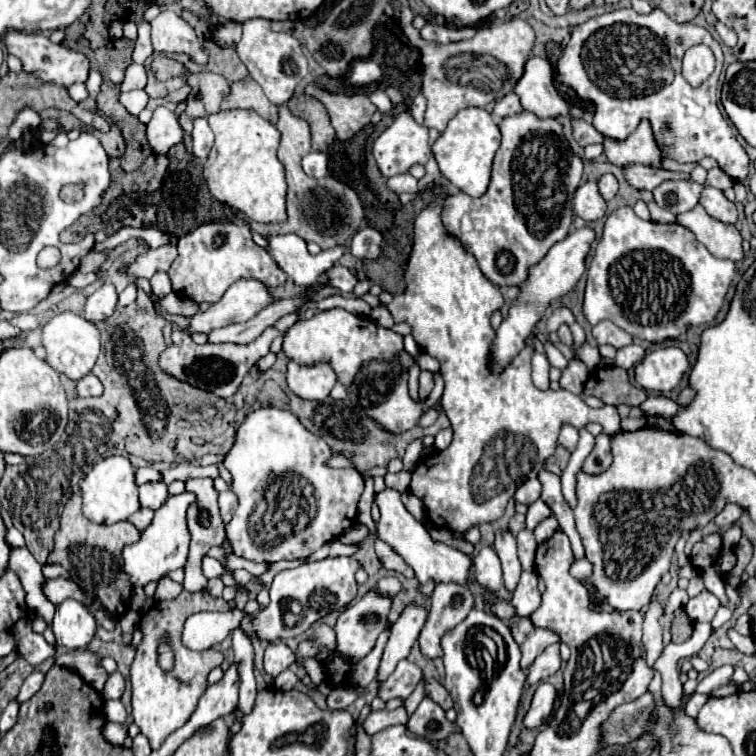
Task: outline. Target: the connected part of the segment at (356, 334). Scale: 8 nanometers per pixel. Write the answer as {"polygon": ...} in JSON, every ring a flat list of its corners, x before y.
{"polygon":[[333,308,333,310,323,310,313,314,311,318,301,316,283,336,283,352,287,358,299,362,299,364,315,364,315,362,333,362,333,370,337,378,349,386,361,364,377,358,377,360,393,360,393,356,399,352,401,354,401,364,409,368,413,364,413,358,405,354,403,350,403,336,395,334,389,328,377,326,369,318,355,316,343,308]]}

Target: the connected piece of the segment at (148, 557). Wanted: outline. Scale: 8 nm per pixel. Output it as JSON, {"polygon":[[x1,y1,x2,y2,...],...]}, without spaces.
{"polygon":[[183,492,177,496,171,496,153,516,151,526,141,534,139,542,127,546,123,550,123,568,125,572,131,576,133,586,145,586,153,580,159,580,161,576,165,576,169,570,177,570,185,566,187,560,187,552,189,552,189,530,187,530,187,508,189,504,193,504,195,494,191,492]]}

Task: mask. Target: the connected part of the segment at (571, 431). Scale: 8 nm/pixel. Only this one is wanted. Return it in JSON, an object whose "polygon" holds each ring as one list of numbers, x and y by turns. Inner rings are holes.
{"polygon":[[563,426,561,428,561,434,559,434,559,444,563,448,567,448,569,452,573,452,577,448,577,440,579,440,579,434,573,426]]}

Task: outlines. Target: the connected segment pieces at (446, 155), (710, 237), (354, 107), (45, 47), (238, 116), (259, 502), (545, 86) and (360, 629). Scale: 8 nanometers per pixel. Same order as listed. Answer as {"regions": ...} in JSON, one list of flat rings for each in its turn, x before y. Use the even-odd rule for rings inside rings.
{"regions":[[[465,108,465,110,459,110,457,116,447,124,445,132,439,134,431,150,435,154,441,174,453,186,457,186,461,192,469,196,481,196,489,186,491,162,499,148,499,142,501,142,501,134,491,114,483,108]],[[697,204,693,210,679,214,677,222,685,228,689,228,695,238,717,258,727,258,727,260,741,260,743,250,741,250,741,234,733,224,723,224,715,218,711,218,701,204]],[[315,84,305,86,305,94,325,104,339,140,353,138,363,126,371,122,371,116,377,110,375,104,365,94,353,94,353,96,331,94]],[[11,30,5,36,5,46,7,46,9,54,21,58,25,72,35,74,35,76,39,76,45,82,55,82,55,84,67,88,73,82,85,82,87,80,87,74,89,74,89,60,87,60,87,56,81,54,81,52,69,50,69,48,61,46,61,44,53,44,47,36,25,34,25,32]],[[221,110,214,114,214,120,210,128,211,138,215,134,215,144,211,144,208,162,205,167,205,182,209,186,209,192,219,200,229,204,231,208,241,210,247,214,247,218,257,222,283,222,287,218,285,214,285,170,283,164,277,160,277,146,279,146,279,130,265,118,261,118,253,110]],[[267,406,245,416,237,428,235,444,223,460,223,466,229,468,233,476,231,490,239,498,231,522,225,524,227,540,237,556,251,562,307,558,325,542,339,538,351,528,347,508,357,508,363,478,357,470,327,466,331,454,327,442,311,434,289,410],[293,508,311,510,305,528,289,528,293,524,279,518,285,512,293,512]],[[529,56,525,62,525,70,523,76,517,80,517,86,513,88,515,94,521,98,521,106,525,110,535,112,539,118,549,118,549,116,563,116,567,114,567,104,565,100,559,96,555,84,553,84,553,68,549,64,547,58,541,56]],[[377,588,369,590,359,602,347,606,341,616,337,618,335,624,335,632,337,632,337,650,351,662,361,660,363,656,367,656,371,652,371,648,375,646,377,636,385,630,387,626,387,614,391,610,391,602,393,598,387,594,381,594]]]}

